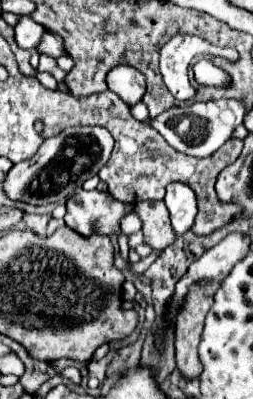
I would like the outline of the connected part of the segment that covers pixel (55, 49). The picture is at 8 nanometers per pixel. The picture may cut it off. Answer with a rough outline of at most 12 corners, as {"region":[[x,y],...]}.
{"region":[[46,31],[36,51],[52,57],[64,53],[62,39]]}

